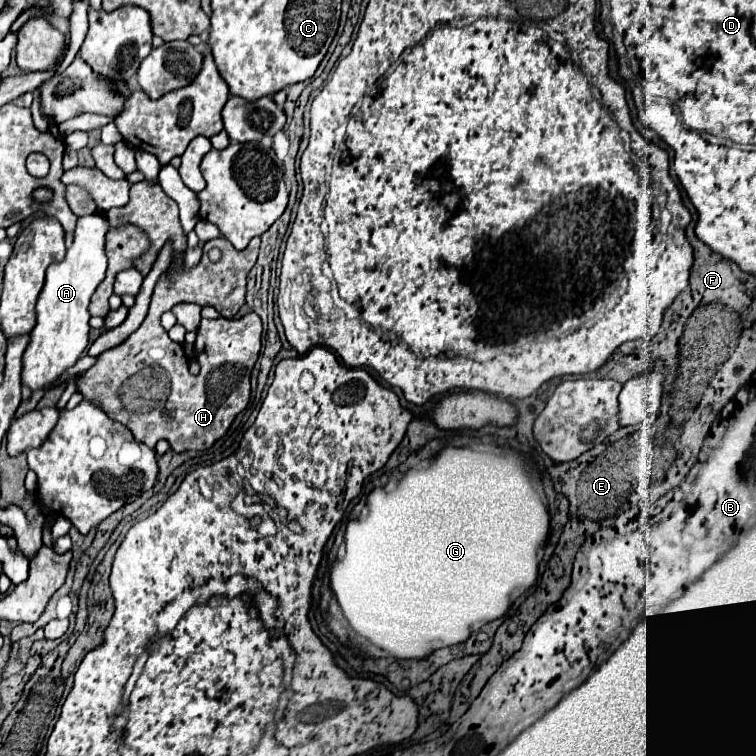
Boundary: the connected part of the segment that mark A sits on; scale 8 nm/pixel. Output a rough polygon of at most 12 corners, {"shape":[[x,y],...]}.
{"shape":[[103,214],[77,220],[47,268],[23,384],[55,382],[89,344],[89,300],[105,278]]}

